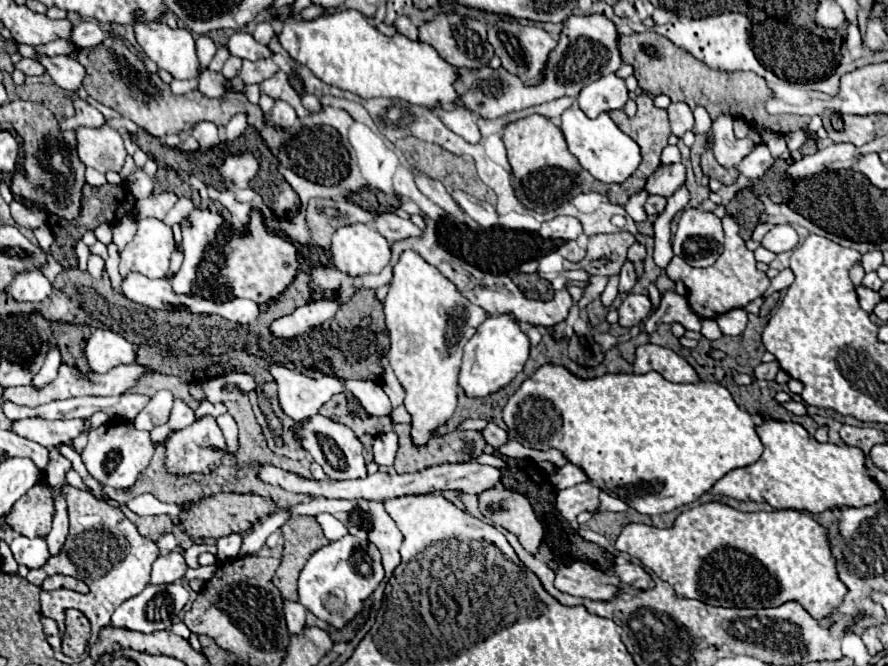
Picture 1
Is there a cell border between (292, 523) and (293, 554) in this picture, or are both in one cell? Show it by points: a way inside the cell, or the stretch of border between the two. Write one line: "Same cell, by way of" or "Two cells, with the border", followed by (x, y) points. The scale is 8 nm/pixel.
Same cell, by way of (301, 542)

